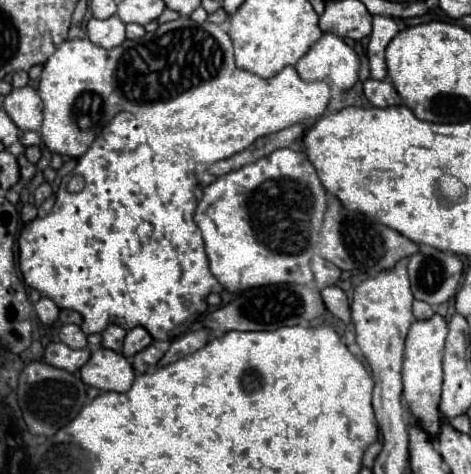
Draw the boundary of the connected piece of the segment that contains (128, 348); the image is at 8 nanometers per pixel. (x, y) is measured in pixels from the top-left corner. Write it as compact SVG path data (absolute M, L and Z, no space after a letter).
M134 327L134 329L130 329L130 331L126 333L122 353L124 353L124 357L132 357L134 353L146 349L152 341L154 341L152 335L150 335L144 327Z

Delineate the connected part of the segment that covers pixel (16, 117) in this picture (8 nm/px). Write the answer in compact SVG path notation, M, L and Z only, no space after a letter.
M30 85L12 89L10 95L6 95L2 107L22 131L38 131L42 125L42 99Z

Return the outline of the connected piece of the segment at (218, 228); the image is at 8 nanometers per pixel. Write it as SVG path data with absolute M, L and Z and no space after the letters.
M276 149L274 153L244 165L236 171L216 177L214 183L204 187L204 197L196 207L194 221L202 231L206 243L206 255L210 259L210 271L228 291L240 291L270 283L310 283L312 281L312 209L316 201L326 201L326 193L316 175L316 169L308 161L306 153L296 149Z

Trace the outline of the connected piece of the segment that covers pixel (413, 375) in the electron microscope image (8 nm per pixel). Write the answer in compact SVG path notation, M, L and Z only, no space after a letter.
M434 313L430 319L414 321L408 329L406 347L404 347L404 365L402 365L402 381L404 381L404 399L416 423L424 427L432 437L440 427L440 391L442 391L442 353L444 339L448 335L446 319Z

